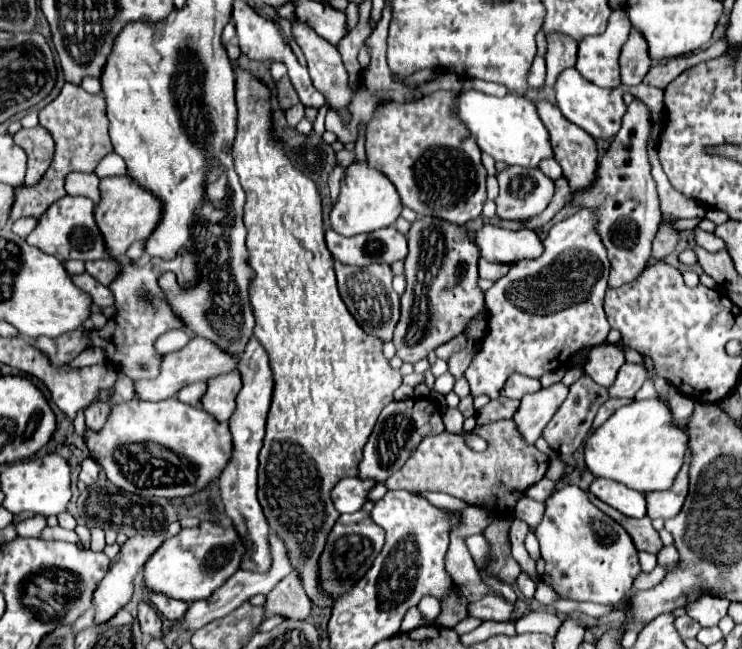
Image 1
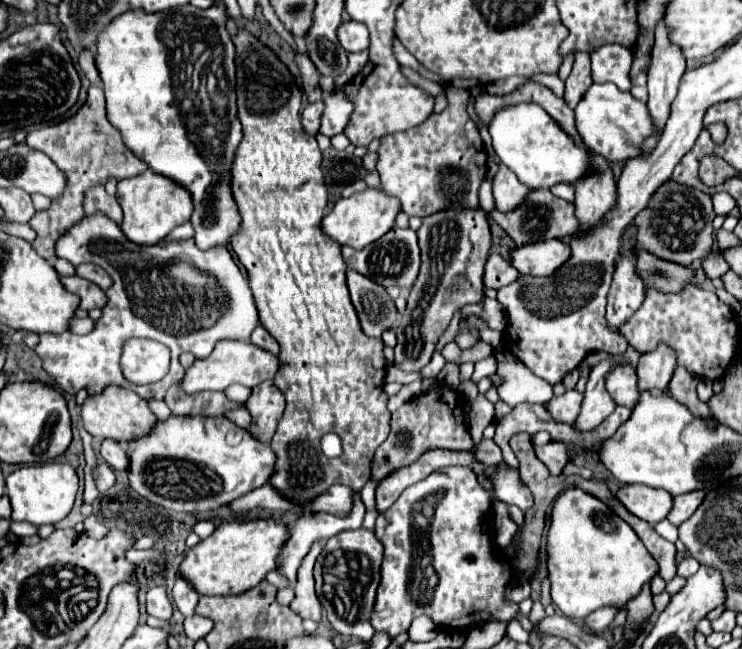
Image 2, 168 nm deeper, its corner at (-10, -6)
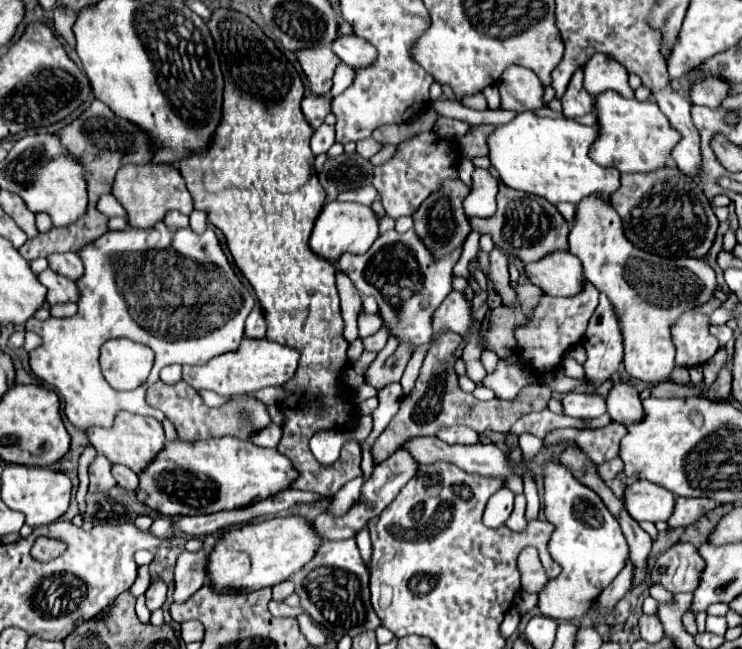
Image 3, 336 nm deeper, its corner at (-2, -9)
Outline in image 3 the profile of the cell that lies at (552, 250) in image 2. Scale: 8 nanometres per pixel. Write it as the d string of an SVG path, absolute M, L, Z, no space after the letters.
M550 253L542 261L524 267L530 283L540 287L546 295L572 297L582 289L582 265L572 253Z

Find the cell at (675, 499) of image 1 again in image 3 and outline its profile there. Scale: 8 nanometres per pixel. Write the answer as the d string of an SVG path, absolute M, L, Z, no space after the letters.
M676 497L676 507L672 517L668 519L668 525L674 527L686 527L696 523L702 515L710 513L716 507L716 501L710 499L686 499L686 497Z

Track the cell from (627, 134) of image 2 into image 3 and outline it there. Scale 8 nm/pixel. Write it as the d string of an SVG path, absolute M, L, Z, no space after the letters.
M606 91L594 97L594 111L598 137L594 139L594 145L590 145L590 159L602 167L616 167L620 173L650 173L664 167L672 147L680 139L652 101L640 103L636 99L624 99L614 91Z

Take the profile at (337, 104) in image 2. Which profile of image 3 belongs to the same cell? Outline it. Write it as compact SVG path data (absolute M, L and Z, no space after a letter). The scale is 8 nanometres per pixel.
M322 125L318 131L312 135L312 153L320 155L326 153L334 145L334 127L332 125Z

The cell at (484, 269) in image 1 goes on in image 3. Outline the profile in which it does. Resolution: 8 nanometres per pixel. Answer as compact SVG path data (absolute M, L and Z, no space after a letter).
M494 249L490 253L490 269L488 269L488 279L492 281L494 289L498 291L498 295L502 297L504 305L516 305L518 298L514 295L510 281L508 281L508 259L504 253L500 253L498 249Z

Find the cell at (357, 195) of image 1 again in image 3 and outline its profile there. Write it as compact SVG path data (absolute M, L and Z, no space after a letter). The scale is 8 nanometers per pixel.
M340 201L326 203L312 229L310 249L328 261L336 261L346 251L366 253L366 249L370 249L374 239L380 235L378 225L380 225L380 217L372 211L372 207L360 203L340 203Z

